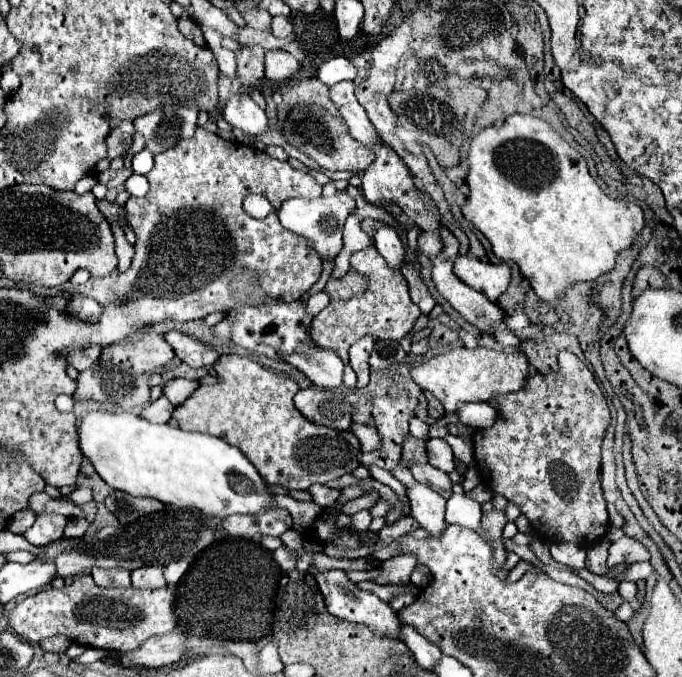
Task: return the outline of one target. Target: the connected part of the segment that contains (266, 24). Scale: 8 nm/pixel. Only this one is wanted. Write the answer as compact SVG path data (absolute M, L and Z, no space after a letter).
M252 8L252 10L248 10L248 14L242 14L242 16L244 16L244 20L248 22L250 28L254 28L254 30L270 30L272 16L266 10Z

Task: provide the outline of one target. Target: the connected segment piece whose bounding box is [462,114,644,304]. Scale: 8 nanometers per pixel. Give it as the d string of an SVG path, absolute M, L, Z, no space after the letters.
M512 114L510 118L506 118L504 122L498 122L494 126L488 126L484 128L478 136L474 136L472 144L470 144L470 152L468 152L468 162L470 162L470 172L468 172L468 178L466 178L466 184L470 188L470 194L468 194L468 202L466 206L462 208L462 214L464 218L476 226L492 244L492 252L496 258L500 260L512 260L520 266L520 272L522 276L530 282L532 290L544 300L544 302L550 302L554 304L568 288L572 288L576 282L588 282L588 280L596 280L598 276L610 272L614 268L614 262L618 258L620 252L624 252L626 248L630 248L638 234L642 232L644 228L644 214L642 214L642 208L638 204L628 204L628 202L622 202L622 200L612 200L608 198L600 186L594 182L594 178L590 176L588 172L588 166L584 162L584 158L566 142L560 138L558 132L554 132L554 128L540 120L540 118L534 118L534 116L526 116L526 114Z

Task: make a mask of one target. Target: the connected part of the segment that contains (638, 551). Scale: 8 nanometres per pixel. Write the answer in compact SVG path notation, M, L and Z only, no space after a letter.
M624 536L610 546L608 566L620 564L620 562L634 564L634 562L644 562L644 560L650 560L650 552L638 540L634 540L630 536Z

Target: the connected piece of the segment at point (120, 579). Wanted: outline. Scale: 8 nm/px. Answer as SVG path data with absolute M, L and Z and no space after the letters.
M92 568L92 578L102 588L114 588L114 586L130 586L130 572L124 568Z

